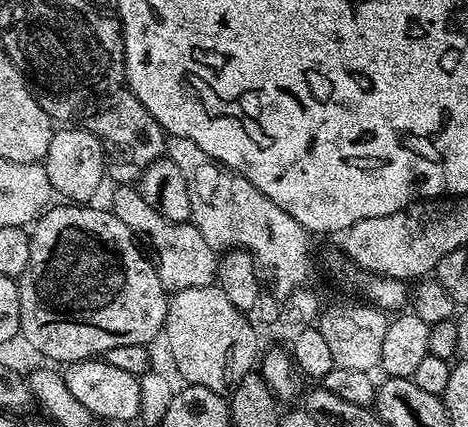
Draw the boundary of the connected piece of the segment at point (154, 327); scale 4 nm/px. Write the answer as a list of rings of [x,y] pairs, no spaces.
[[[91,203],[59,204],[44,209],[30,230],[29,267],[17,279],[21,307],[19,332],[51,363],[90,361],[113,347],[150,346],[151,340],[163,333],[169,294],[161,279],[157,279],[148,254],[110,208],[94,209]]]

